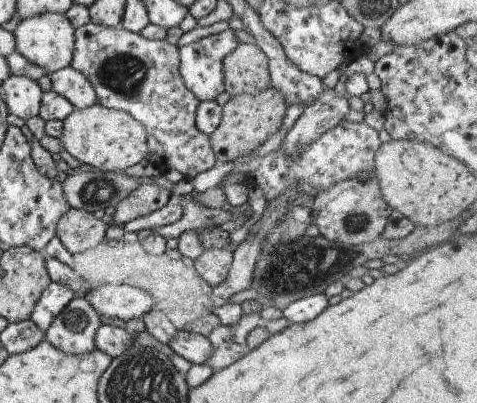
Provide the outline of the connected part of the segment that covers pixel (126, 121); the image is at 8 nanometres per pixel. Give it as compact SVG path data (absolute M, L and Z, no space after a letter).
M101 104L86 109L75 109L63 120L63 133L59 138L62 149L81 164L96 167L97 171L123 171L140 163L148 156L145 128L134 117L121 110L108 109Z

